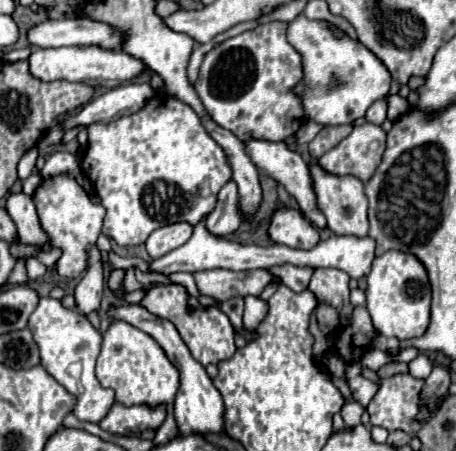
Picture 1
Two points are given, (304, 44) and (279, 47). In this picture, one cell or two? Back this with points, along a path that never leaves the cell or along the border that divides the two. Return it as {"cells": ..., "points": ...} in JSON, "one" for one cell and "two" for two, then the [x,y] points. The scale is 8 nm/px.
{"cells":"two","points":[[288,23],[286,37],[288,43],[300,54],[303,69],[302,80],[292,91],[301,99],[305,120]]}

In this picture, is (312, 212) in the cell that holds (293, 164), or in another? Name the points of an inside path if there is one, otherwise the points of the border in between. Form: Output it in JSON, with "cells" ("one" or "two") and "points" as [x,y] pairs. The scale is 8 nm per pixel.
{"cells":"one","points":[[303,188]]}

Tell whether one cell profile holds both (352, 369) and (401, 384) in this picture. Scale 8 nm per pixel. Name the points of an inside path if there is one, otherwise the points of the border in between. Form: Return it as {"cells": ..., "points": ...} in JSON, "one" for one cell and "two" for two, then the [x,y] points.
{"cells":"two","points":[[362,367],[361,374],[363,374],[365,378],[375,381],[379,385],[379,389],[377,390],[376,396],[370,401],[370,404],[366,408]]}

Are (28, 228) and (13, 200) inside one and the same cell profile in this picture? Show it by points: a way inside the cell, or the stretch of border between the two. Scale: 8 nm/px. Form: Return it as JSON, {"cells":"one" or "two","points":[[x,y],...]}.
{"cells":"one","points":[[23,216]]}

